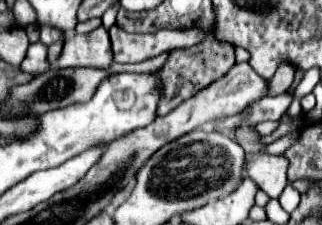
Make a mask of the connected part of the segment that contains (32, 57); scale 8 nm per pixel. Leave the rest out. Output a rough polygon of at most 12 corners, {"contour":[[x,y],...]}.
{"contour":[[30,45],[20,69],[32,77],[50,71],[46,45]]}

